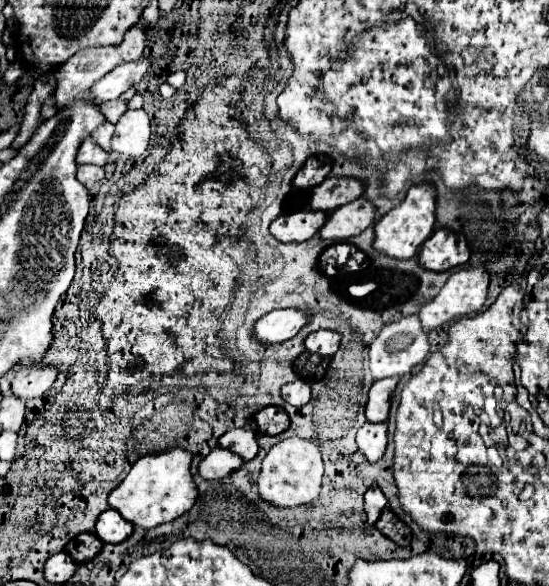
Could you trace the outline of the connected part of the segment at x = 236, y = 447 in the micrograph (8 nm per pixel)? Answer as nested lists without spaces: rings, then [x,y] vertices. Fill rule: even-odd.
[[[231,429],[219,437],[219,447],[233,451],[243,461],[251,461],[257,455],[257,435],[253,429]]]

